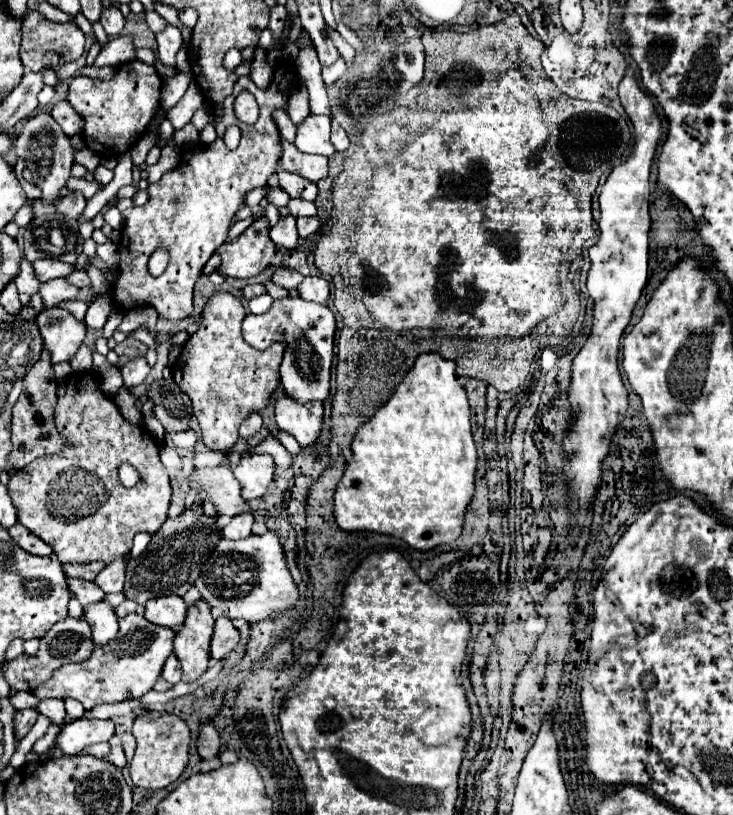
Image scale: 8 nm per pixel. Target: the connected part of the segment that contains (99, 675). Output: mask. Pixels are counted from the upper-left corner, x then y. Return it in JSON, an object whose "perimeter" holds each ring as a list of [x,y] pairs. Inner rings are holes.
{"perimeter":[[[128,614],[124,618],[120,618],[120,632],[118,632],[118,638],[112,640],[112,644],[106,648],[106,654],[104,654],[104,648],[98,648],[94,646],[94,652],[92,652],[92,658],[82,662],[82,664],[68,664],[64,668],[58,668],[54,672],[54,676],[46,682],[46,684],[40,684],[34,694],[44,700],[44,698],[76,698],[84,704],[86,710],[94,708],[96,704],[104,704],[104,702],[118,702],[118,700],[124,700],[128,696],[128,692],[136,698],[142,698],[146,692],[150,692],[164,668],[164,660],[168,654],[172,654],[172,640],[176,638],[176,630],[172,628],[160,628],[158,624],[152,624],[148,622],[142,614]]]}

